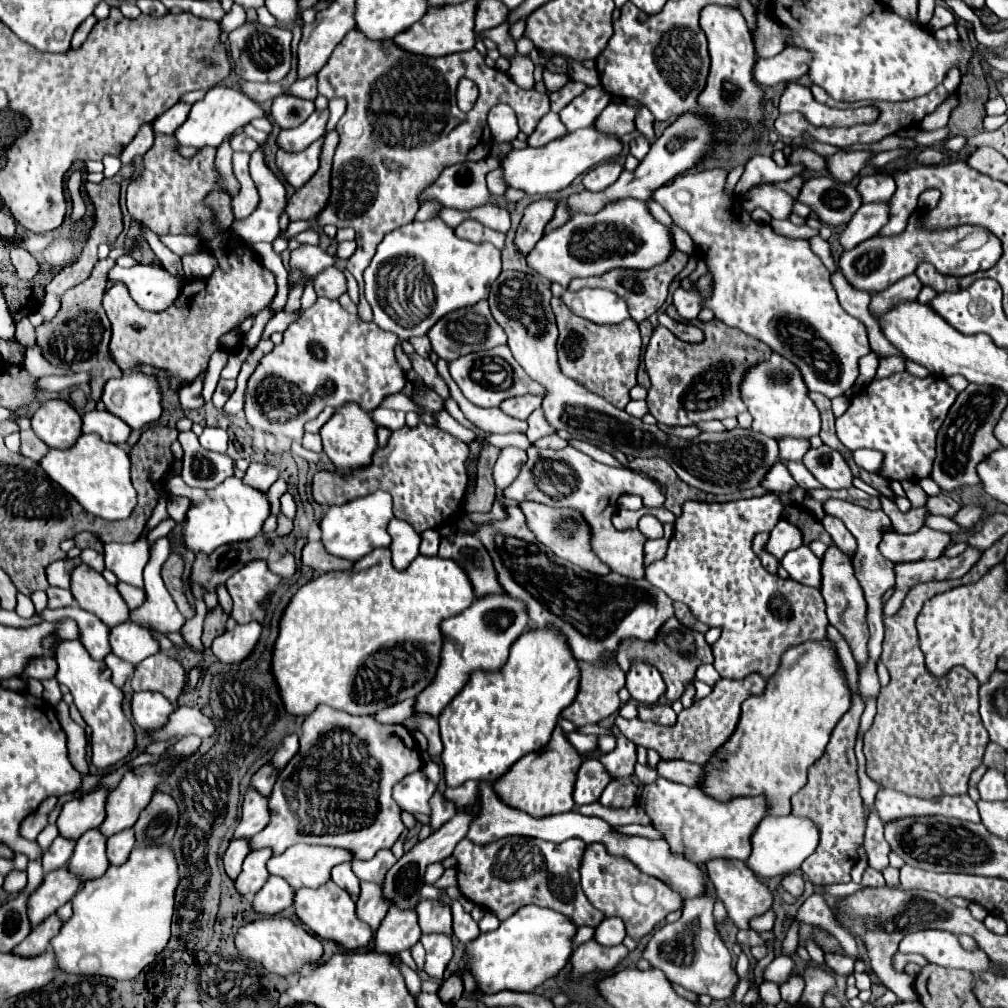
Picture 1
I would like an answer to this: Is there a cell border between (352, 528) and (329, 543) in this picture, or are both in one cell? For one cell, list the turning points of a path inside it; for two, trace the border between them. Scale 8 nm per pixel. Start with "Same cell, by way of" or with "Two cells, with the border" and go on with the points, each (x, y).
Same cell, by way of (343, 536)

